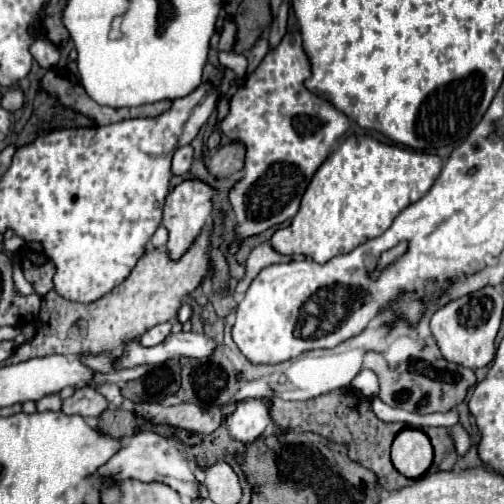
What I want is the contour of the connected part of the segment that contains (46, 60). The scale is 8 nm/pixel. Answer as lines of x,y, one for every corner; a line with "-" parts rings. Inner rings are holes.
39,38
39,46
31,46
31,54
41,68
51,68
59,60
59,48
47,38

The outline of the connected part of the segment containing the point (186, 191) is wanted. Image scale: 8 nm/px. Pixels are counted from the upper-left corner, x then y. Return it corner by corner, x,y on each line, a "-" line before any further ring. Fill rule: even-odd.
197,178
183,180
181,184
177,184
167,194
161,224
169,230
169,242
167,242
169,256
173,256
177,260
185,252
185,248
189,248
189,244
195,240
195,236
201,232
201,228
209,220
209,216
213,212
213,198
215,196
217,196
217,188
213,188
211,184
207,184
203,180
197,180

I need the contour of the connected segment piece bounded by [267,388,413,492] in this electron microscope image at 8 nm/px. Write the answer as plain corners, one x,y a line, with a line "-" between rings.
347,388
347,390
333,390
329,394
323,394
319,398
311,398
305,402
285,402
281,398
271,398
267,400
269,404
269,414
271,420
281,428
281,430
303,430
303,432
317,432
333,442
345,444
349,450
349,458
353,462
359,462
361,466
373,470
379,478
379,484
383,490
391,492
401,486
409,486
413,480
405,478
399,474
389,458
391,444
395,436
405,428
405,424
387,424
381,422
373,408
371,400
363,396
361,392

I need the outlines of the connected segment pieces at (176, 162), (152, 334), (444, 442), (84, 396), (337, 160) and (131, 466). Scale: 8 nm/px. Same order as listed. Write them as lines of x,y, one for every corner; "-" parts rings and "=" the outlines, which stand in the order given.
183,146
173,154
173,174
189,172
193,162
193,146
=
163,322
163,324
157,324
153,326
151,330
147,330
143,336
141,336
141,344
145,346
153,346
153,344
159,344
161,340
165,340
171,332
171,322
=
421,428
429,438
431,444
435,448
435,458
431,464
429,472
437,472
445,460
445,470
451,470
455,460
457,460
457,452
455,452
455,444
447,432
447,428
=
85,386
75,390
75,394
63,400
65,414
79,414
79,416
101,416
101,412
109,406
105,396
101,396
93,386
=
371,136
347,138
317,168
299,212
289,226
273,234
270,243
283,255
302,254
321,264
329,262
333,256
381,236
401,210
429,192
439,172
441,158
435,154
383,144
=
137,432
137,436
131,436
129,440
125,440
127,446
121,448
101,470
99,474
105,474
109,478
113,478
115,482
119,480
127,480
127,478
135,478
141,482
163,482
167,486
171,486
175,492
179,492
181,496
195,500
201,498
201,490
199,490
199,482
189,466
189,462
185,460
185,456
179,452
179,448
165,436
155,434
155,432

